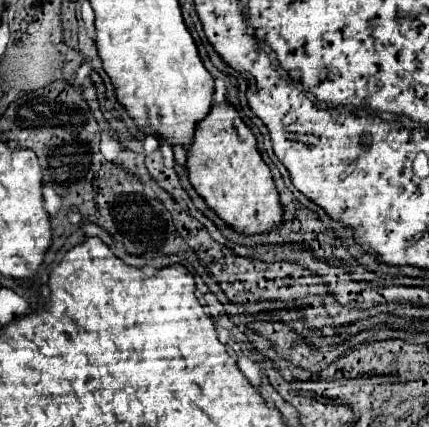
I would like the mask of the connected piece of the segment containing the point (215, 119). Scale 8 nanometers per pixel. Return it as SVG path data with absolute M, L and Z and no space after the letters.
M213 104L209 116L197 124L187 154L187 172L197 194L235 232L245 236L267 234L283 224L283 206L271 170L257 150L253 132L243 124L231 104Z

